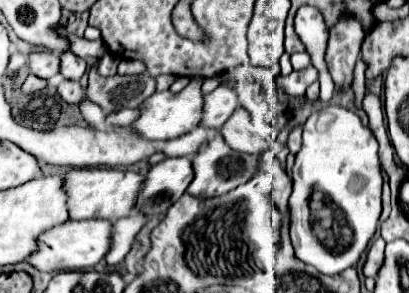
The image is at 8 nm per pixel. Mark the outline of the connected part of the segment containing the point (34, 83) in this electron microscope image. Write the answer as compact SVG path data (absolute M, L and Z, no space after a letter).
M28 74L26 82L22 84L22 90L24 90L24 92L36 92L36 90L42 90L42 88L46 88L46 86L48 86L48 80L42 80L42 78L34 76L34 74Z

